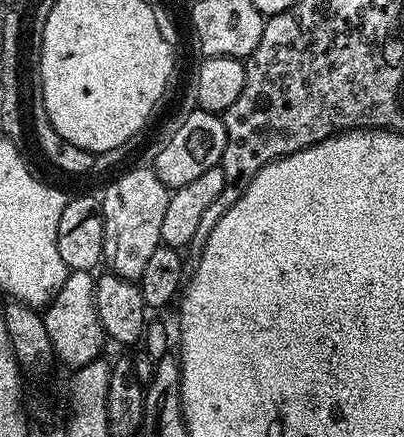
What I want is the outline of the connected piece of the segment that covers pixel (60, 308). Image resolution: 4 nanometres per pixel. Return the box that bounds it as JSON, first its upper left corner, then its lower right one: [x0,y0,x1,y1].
[43,270,103,368]

